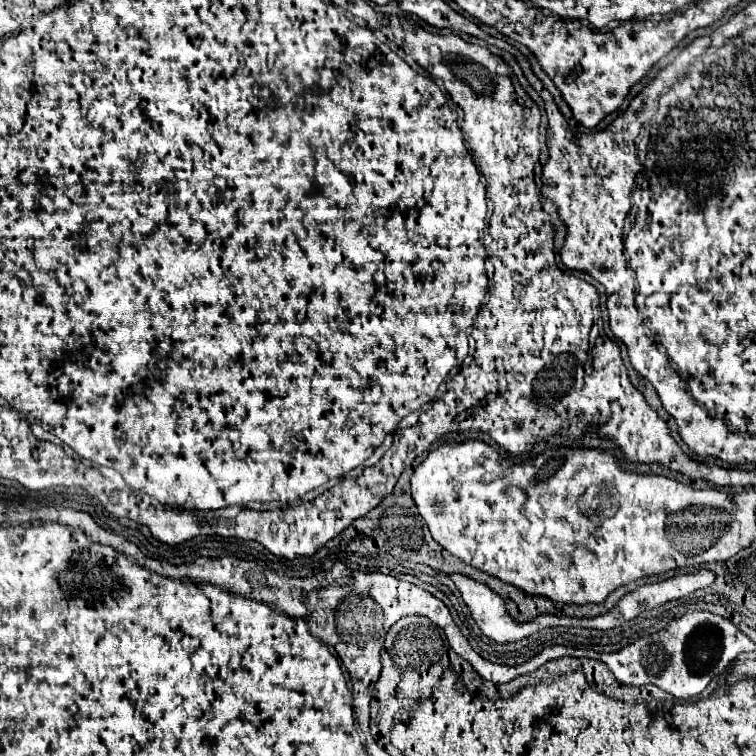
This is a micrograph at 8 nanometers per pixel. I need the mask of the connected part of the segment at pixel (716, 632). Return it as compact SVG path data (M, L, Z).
M690 612L672 620L664 630L640 638L618 652L602 654L598 660L602 660L622 684L654 684L676 698L688 700L698 696L704 686L710 684L710 680L718 676L739 653L750 651L755 651L755 643L730 620L710 612Z

